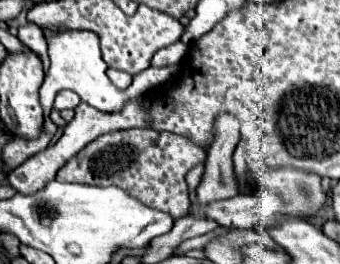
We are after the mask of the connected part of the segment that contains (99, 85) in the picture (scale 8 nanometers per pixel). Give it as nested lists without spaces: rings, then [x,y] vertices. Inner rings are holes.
[[[62,31],[48,35],[44,33],[48,41],[48,53],[50,53],[50,69],[46,73],[46,79],[40,87],[40,105],[44,109],[50,109],[50,97],[54,97],[62,89],[76,91],[84,103],[90,107],[102,111],[102,113],[116,113],[124,109],[124,103],[128,101],[128,91],[120,91],[112,85],[112,81],[106,75],[108,65],[104,63],[100,55],[100,41],[90,31]]]

